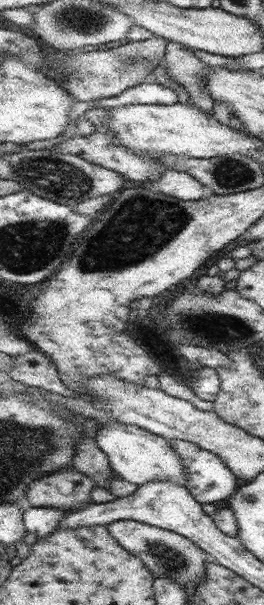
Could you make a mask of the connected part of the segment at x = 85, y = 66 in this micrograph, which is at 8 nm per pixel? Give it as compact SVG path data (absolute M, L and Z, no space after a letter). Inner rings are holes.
M149 37L145 41L129 41L123 47L113 45L113 47L105 49L105 51L67 53L65 57L59 57L59 59L67 61L65 65L69 65L69 71L71 71L71 75L63 81L63 87L73 95L73 101L93 101L93 99L115 97L121 91L129 89L129 87L135 87L139 83L149 81L151 71L165 57L167 43L169 43L167 39ZM121 59L125 59L125 61L121 61ZM127 59L135 61L135 65L127 65ZM121 65L127 65L127 67L121 67Z

